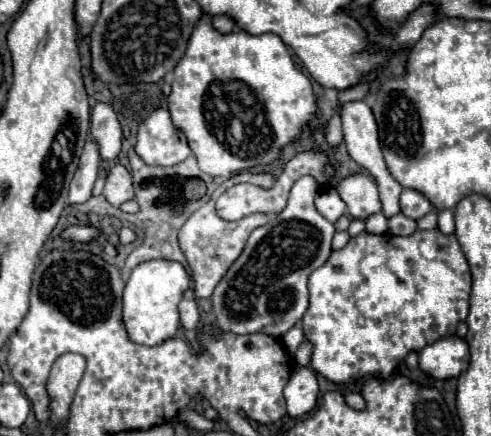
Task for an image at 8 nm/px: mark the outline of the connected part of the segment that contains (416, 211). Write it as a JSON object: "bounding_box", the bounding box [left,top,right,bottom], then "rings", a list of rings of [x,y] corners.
{"bounding_box":[400,189,434,219],"rings":[[[404,189],[402,191],[400,207],[402,207],[402,213],[410,219],[420,219],[434,209],[432,203],[420,191],[414,191],[414,189]]]}

